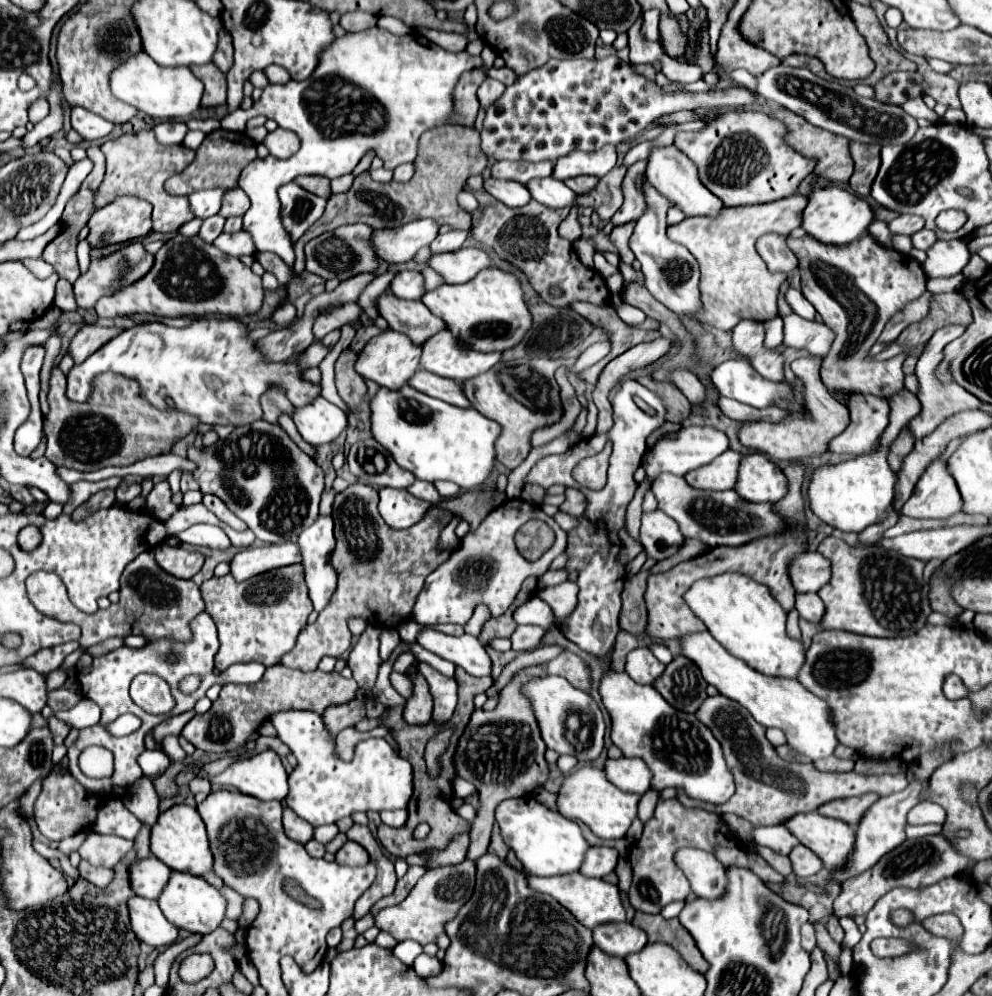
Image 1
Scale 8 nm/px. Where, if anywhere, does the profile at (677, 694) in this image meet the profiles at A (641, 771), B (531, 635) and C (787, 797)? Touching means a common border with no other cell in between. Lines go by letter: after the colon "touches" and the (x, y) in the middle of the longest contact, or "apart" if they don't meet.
A: apart
B: apart
C: touches (700, 706)

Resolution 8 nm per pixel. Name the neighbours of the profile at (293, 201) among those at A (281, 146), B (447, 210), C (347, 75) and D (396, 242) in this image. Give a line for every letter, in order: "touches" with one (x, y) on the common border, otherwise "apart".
A: apart
B: touches (313, 223)
C: touches (280, 210)
D: apart

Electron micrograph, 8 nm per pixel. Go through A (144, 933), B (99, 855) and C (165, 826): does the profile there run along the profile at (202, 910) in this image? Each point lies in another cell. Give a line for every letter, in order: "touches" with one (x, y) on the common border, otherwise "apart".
A: touches (165, 915)
B: apart
C: touches (187, 872)

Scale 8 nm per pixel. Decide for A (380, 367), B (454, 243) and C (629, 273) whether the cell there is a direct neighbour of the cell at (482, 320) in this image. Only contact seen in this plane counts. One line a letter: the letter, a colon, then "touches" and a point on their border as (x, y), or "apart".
A: apart
B: apart
C: apart

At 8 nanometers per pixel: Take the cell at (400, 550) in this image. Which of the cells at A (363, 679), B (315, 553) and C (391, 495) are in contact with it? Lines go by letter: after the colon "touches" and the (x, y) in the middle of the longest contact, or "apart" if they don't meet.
A: touches (375, 625)
B: touches (331, 563)
C: touches (392, 526)

